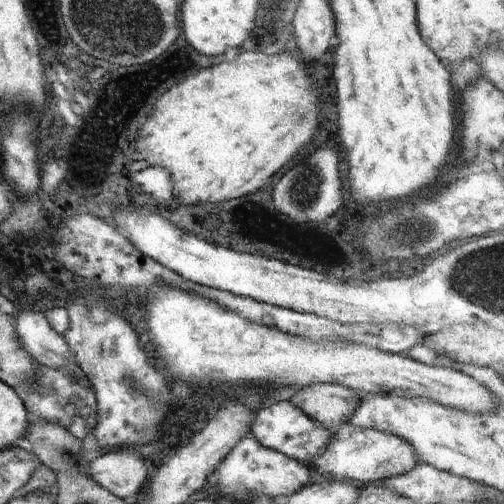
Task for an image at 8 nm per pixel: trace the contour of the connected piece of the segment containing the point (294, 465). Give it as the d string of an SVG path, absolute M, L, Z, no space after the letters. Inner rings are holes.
M252 435L242 438L234 445L230 454L222 461L222 466L218 466L215 475L221 494L228 494L228 498L230 494L252 492L280 500L312 484L310 471L305 465L281 452L262 446Z

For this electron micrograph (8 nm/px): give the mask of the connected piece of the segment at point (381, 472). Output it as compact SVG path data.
M347 423L342 424L328 441L328 446L312 460L320 474L330 474L338 480L360 482L361 486L381 484L383 480L406 474L422 463L422 458L412 448L412 444L408 444L402 437L382 431L358 430Z

